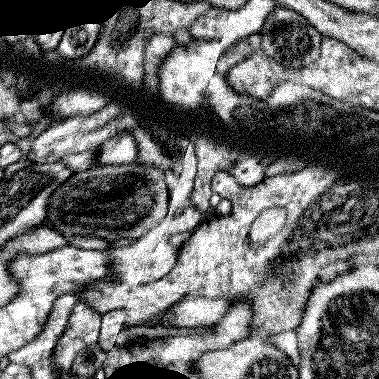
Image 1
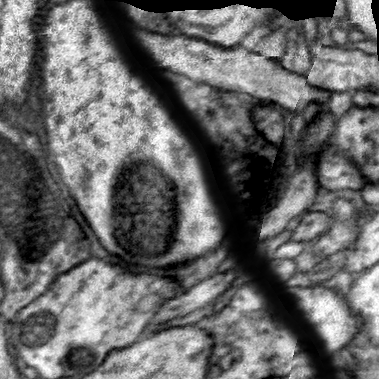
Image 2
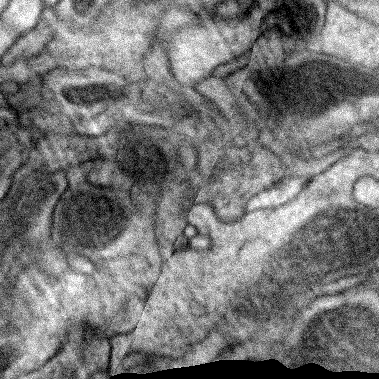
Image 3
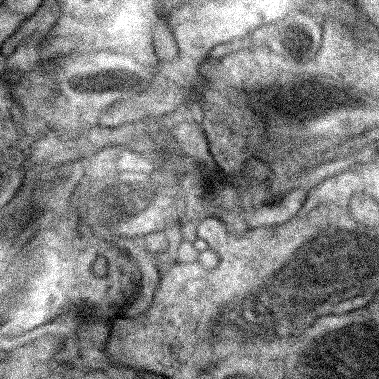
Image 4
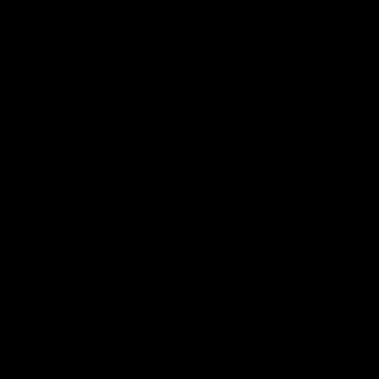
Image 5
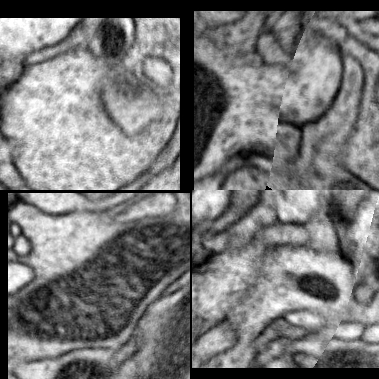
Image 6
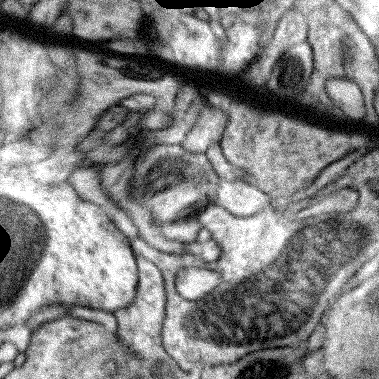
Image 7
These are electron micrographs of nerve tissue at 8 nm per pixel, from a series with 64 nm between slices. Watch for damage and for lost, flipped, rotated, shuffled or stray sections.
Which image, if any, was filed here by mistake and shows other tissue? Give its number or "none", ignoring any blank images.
2

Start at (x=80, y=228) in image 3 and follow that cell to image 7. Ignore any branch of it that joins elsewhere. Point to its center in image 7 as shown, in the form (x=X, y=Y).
(x=180, y=185)

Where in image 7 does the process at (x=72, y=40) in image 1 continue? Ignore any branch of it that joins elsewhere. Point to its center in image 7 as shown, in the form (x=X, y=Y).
(x=111, y=16)

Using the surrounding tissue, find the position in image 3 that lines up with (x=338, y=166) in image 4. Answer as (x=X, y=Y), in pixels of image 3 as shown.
(x=347, y=153)

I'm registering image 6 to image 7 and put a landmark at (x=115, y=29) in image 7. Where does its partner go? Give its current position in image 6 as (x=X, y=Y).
(x=309, y=213)

